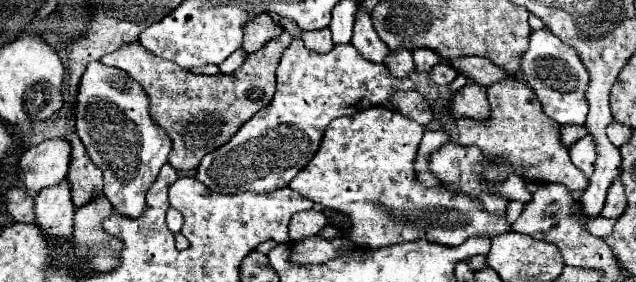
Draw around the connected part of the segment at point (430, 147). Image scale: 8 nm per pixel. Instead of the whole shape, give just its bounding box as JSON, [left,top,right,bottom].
[414,129,450,187]

